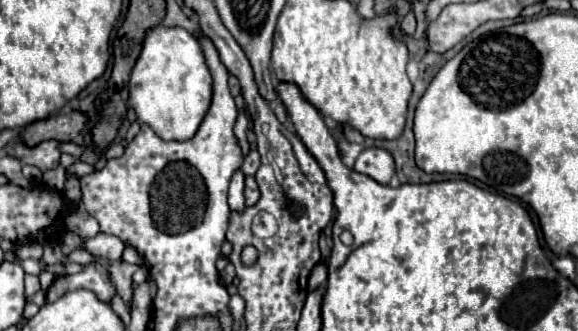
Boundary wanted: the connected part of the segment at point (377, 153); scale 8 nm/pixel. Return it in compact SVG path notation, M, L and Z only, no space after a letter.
M365 148L359 154L353 170L371 176L379 184L389 184L391 176L395 174L395 162L393 156L383 148Z

